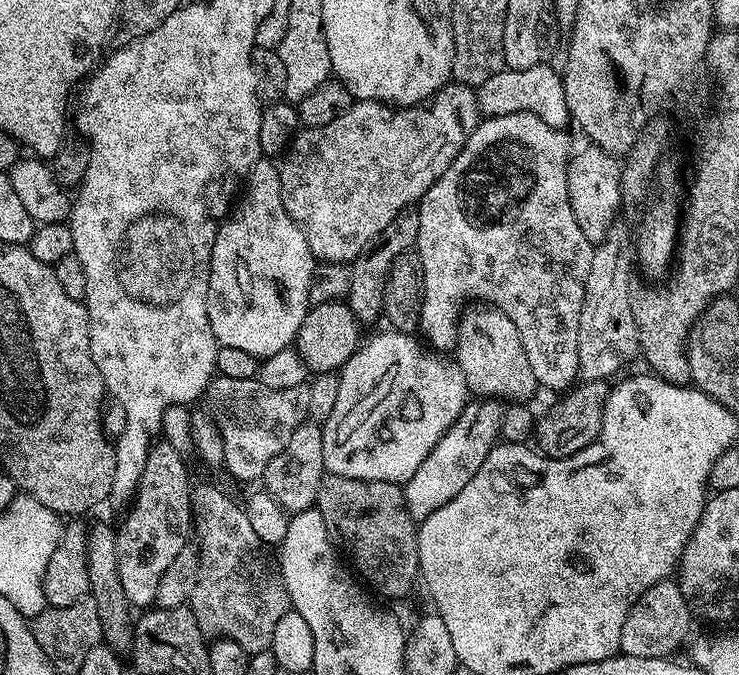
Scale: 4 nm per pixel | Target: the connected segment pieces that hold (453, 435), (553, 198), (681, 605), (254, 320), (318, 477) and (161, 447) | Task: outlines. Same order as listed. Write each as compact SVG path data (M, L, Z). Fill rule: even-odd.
M476 398L465 404L462 414L452 423L450 430L446 430L434 450L426 454L422 466L414 470L409 480L403 481L406 506L413 520L422 522L430 514L434 514L434 510L446 506L450 498L458 498L458 494L462 494L462 486L466 486L466 482L470 482L470 478L478 474L482 462L486 462L490 450L501 439L505 409L500 404L501 401L496 398Z
M515 112L514 114L502 114L481 119L476 129L470 134L469 140L462 146L461 152L457 154L456 160L450 162L449 168L430 185L426 194L418 202L420 217L418 218L418 234L414 251L420 256L424 271L424 301L420 311L419 335L433 349L455 349L456 327L460 321L460 313L466 307L466 302L475 300L483 302L496 308L502 314L506 314L506 318L510 318L510 322L514 322L514 326L518 326L518 334L522 338L522 346L526 350L526 359L530 361L530 370L534 370L534 378L541 389L564 388L562 390L568 390L577 383L580 376L578 322L580 321L586 278L590 274L590 262L594 247L586 238L586 234L582 234L582 226L578 226L578 222L574 218L574 210L570 210L568 161L573 155L574 147L572 148L566 133L564 128L550 126L546 122L542 122L542 118L529 112Z
M672 578L659 580L656 584L651 584L636 599L634 606L626 614L626 622L622 622L620 652L638 658L671 657L675 653L672 651L687 634L692 620L694 621L694 613L688 607L679 583Z
M257 159L252 165L246 179L242 184L242 193L244 197L240 200L240 205L231 209L230 215L221 223L220 229L216 231L216 241L212 244L212 269L210 270L210 278L208 279L208 317L210 318L210 330L216 335L217 345L233 347L239 350L246 350L246 354L250 354L257 358L265 358L273 355L278 349L278 345L288 336L288 304L307 305L308 291L311 288L312 277L314 273L314 257L310 246L306 242L304 232L290 218L290 214L286 210L286 206L282 202L282 194L280 193L280 170L275 163Z
M309 418L294 431L287 433L280 452L272 459L270 466L266 466L262 488L284 508L286 513L295 514L315 505L316 495L325 475L323 430L317 421Z
M163 438L157 439L148 450L146 466L142 470L142 478L136 487L136 494L130 501L128 513L124 521L118 524L116 545L118 546L118 578L122 578L122 590L126 590L126 598L133 609L144 610L157 603L160 595L162 574L166 574L166 566L178 558L180 552L185 551L188 531L194 528L192 514L192 494L188 484L188 468L184 465L185 457L170 446L170 442Z

